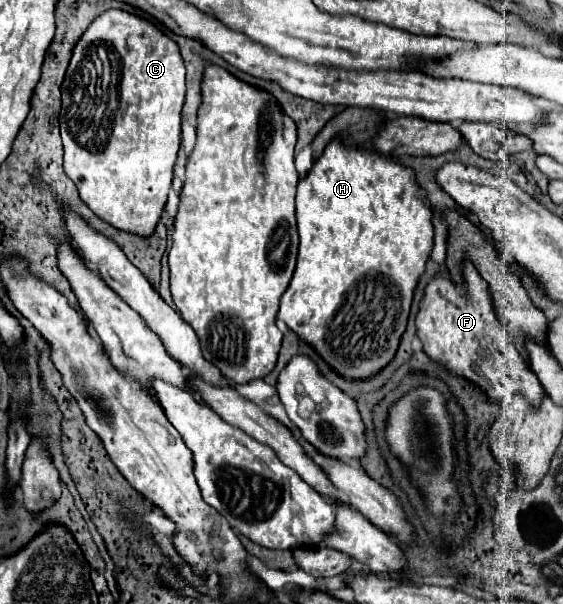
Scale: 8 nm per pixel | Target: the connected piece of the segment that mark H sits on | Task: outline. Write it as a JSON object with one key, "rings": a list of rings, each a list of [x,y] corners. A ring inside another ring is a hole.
{"rings":[[[333,140],[323,156],[319,160],[315,160],[311,172],[299,182],[297,186],[297,198],[295,198],[295,216],[297,216],[297,232],[299,232],[299,258],[297,258],[297,268],[293,274],[293,280],[289,284],[289,288],[285,290],[285,294],[281,296],[281,308],[277,314],[279,322],[285,322],[285,326],[289,330],[293,330],[299,340],[307,342],[309,346],[313,346],[313,350],[331,366],[333,372],[337,372],[339,376],[347,378],[347,380],[367,380],[375,374],[379,374],[397,354],[401,336],[407,328],[407,318],[409,318],[409,310],[411,310],[411,302],[413,302],[413,292],[417,288],[417,282],[421,278],[421,274],[425,272],[425,264],[431,256],[433,250],[433,212],[427,204],[423,204],[421,198],[417,198],[419,186],[415,182],[415,172],[393,162],[391,158],[379,156],[377,152],[371,150],[361,150],[361,148],[349,148],[349,146],[341,146],[341,142]]]}

